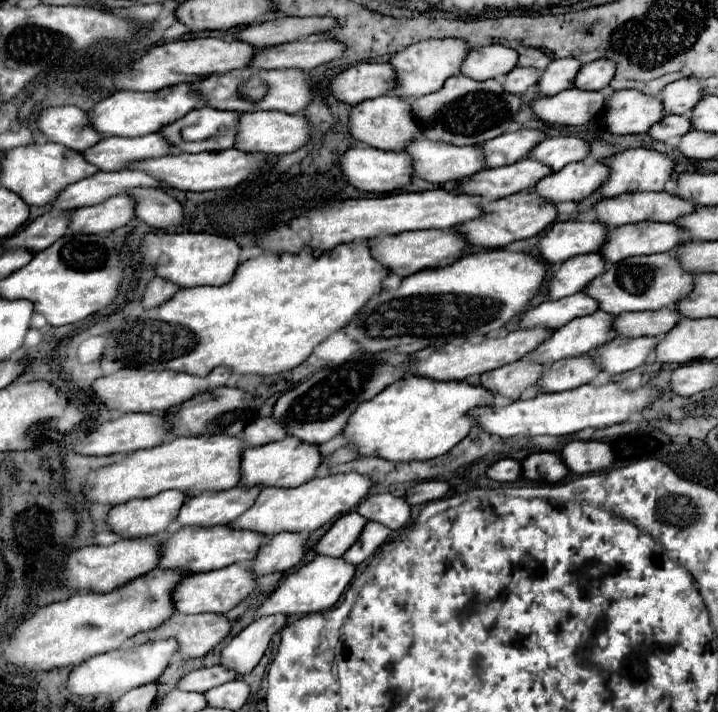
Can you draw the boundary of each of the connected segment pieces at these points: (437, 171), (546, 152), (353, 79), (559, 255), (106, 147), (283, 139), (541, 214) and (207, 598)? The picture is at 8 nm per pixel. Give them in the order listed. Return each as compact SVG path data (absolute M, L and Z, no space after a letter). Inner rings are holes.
M422 134L404 148L412 156L414 174L436 184L468 178L486 168L478 146L454 146L430 142Z
M558 136L538 142L538 146L534 146L530 154L534 160L546 164L556 172L562 170L566 164L584 160L590 154L590 148L584 140L576 136Z
M360 62L330 78L330 92L338 102L354 106L364 100L390 94L394 84L396 78L392 66Z
M556 222L538 240L540 258L548 264L562 264L572 256L596 252L606 242L608 230L600 222Z
M146 134L142 138L102 138L90 150L84 150L82 156L86 162L94 164L100 170L124 170L130 162L144 158L158 158L170 154L172 146L160 134Z
M270 110L270 112L242 112L238 118L238 138L234 142L234 148L242 150L242 152L262 152L268 156L290 154L306 144L308 134L310 134L310 126L304 116L274 112L274 110Z
M518 192L500 200L482 202L482 208L486 210L482 218L474 218L474 222L466 222L466 226L456 226L456 232L462 234L468 244L482 248L502 248L514 240L538 236L556 218L556 208L532 192Z
M232 564L212 572L184 574L172 592L172 602L176 612L182 612L182 614L204 614L204 612L224 614L232 610L236 604L240 604L254 590L254 586L256 586L256 576L240 564Z

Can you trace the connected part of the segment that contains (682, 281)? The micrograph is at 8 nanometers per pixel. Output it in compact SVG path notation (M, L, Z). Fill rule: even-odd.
M672 252L650 254L650 256L632 256L618 264L608 266L604 274L594 278L590 286L586 286L586 294L590 298L598 298L598 308L606 310L606 314L618 316L620 312L632 310L660 310L666 306L674 306L682 296L692 290L694 276L686 274Z

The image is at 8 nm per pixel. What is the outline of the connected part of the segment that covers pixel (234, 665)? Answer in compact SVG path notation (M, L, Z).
M284 614L254 620L226 644L226 648L220 654L220 666L226 666L226 670L234 670L238 676L250 674L264 656L272 634L278 632L284 624Z

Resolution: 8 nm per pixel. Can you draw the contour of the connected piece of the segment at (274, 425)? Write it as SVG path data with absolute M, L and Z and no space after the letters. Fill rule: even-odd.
M274 418L254 420L250 426L246 426L242 434L242 440L246 442L246 446L262 446L262 444L278 442L282 438L286 438L286 430Z

